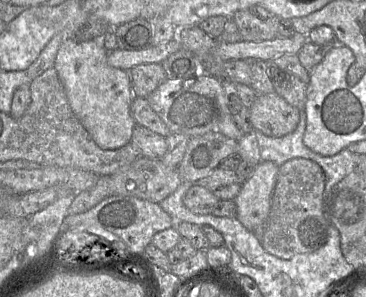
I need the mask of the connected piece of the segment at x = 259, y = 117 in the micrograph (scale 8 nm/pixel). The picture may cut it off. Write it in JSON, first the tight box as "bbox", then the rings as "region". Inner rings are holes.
{"bbox":[249,91,300,138],"region":[[[275,91],[257,95],[249,107],[253,129],[272,138],[292,133],[298,126],[300,110],[290,105]]]}

